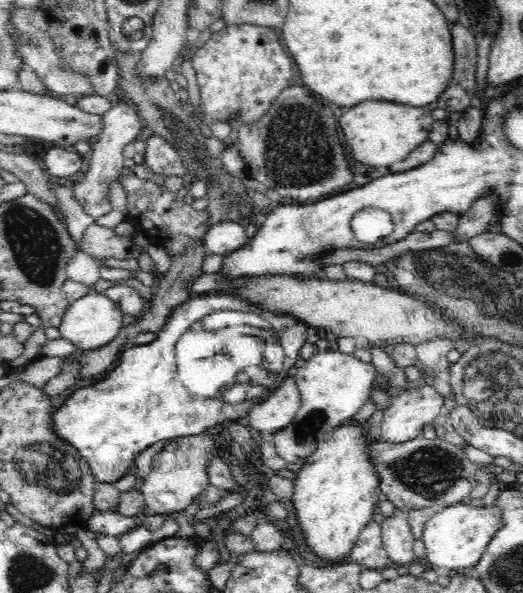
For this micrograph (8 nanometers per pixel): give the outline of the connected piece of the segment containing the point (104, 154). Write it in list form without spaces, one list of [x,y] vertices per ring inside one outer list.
[[[124,98],[116,101],[114,108],[107,111],[107,114],[103,115],[101,120],[103,120],[103,131],[91,144],[91,152],[86,157],[84,177],[81,183],[72,186],[73,194],[79,200],[81,208],[93,218],[101,217],[101,215],[105,215],[112,210],[108,189],[109,184],[118,179],[122,169],[125,167],[125,163],[123,163],[125,161],[122,152],[123,147],[140,138],[139,133],[145,128],[138,109]]]

